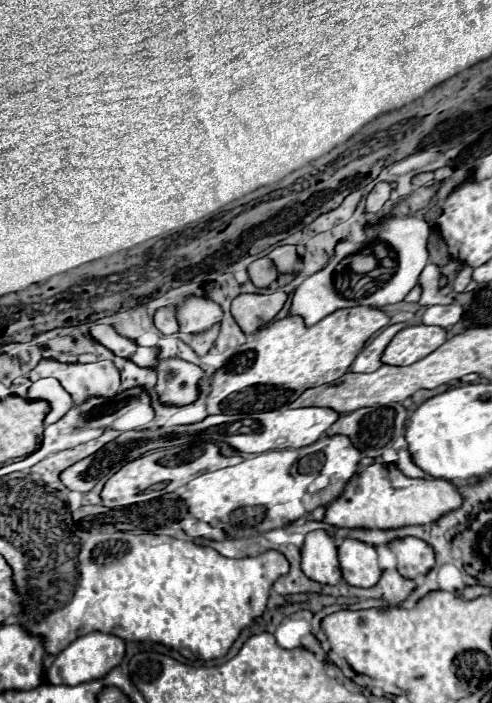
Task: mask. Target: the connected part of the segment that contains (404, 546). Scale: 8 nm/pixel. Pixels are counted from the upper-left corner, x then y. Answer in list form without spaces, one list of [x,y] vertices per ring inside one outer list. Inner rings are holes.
[[[396,538],[388,542],[388,548],[398,558],[398,572],[410,580],[424,576],[434,566],[434,550],[420,538]]]

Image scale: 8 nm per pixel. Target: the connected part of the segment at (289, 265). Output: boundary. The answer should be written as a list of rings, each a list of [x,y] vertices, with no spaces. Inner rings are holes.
[[[276,246],[268,258],[276,264],[278,272],[284,274],[284,272],[294,272],[296,270],[296,262],[298,262],[298,252],[296,252],[296,246]]]

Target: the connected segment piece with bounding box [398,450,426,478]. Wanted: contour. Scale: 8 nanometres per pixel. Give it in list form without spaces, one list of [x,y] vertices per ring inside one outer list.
[[[398,450],[398,468],[408,476],[408,478],[424,478],[426,474],[412,462],[408,450]]]

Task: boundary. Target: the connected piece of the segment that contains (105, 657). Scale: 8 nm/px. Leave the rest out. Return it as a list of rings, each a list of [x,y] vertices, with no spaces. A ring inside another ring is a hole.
[[[92,632],[86,636],[80,636],[78,640],[74,640],[66,650],[62,650],[54,664],[48,668],[46,678],[50,684],[68,684],[68,686],[76,686],[88,680],[98,680],[102,676],[106,676],[112,668],[116,668],[124,658],[124,640],[120,640],[118,636],[112,634],[104,634],[104,632]]]

